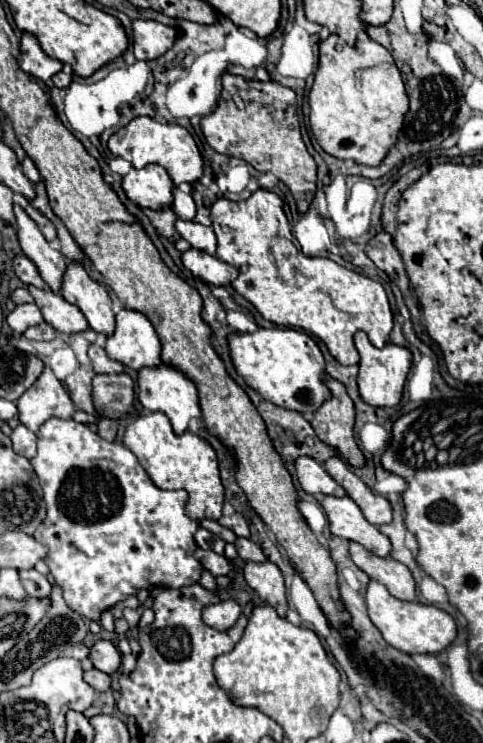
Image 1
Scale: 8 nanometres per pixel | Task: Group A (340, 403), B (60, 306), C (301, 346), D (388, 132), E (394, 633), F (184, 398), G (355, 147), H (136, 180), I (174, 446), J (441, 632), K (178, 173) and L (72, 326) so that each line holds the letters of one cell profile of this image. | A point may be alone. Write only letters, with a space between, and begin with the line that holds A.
A
B L
C
D G
E J
F
H
I
K

